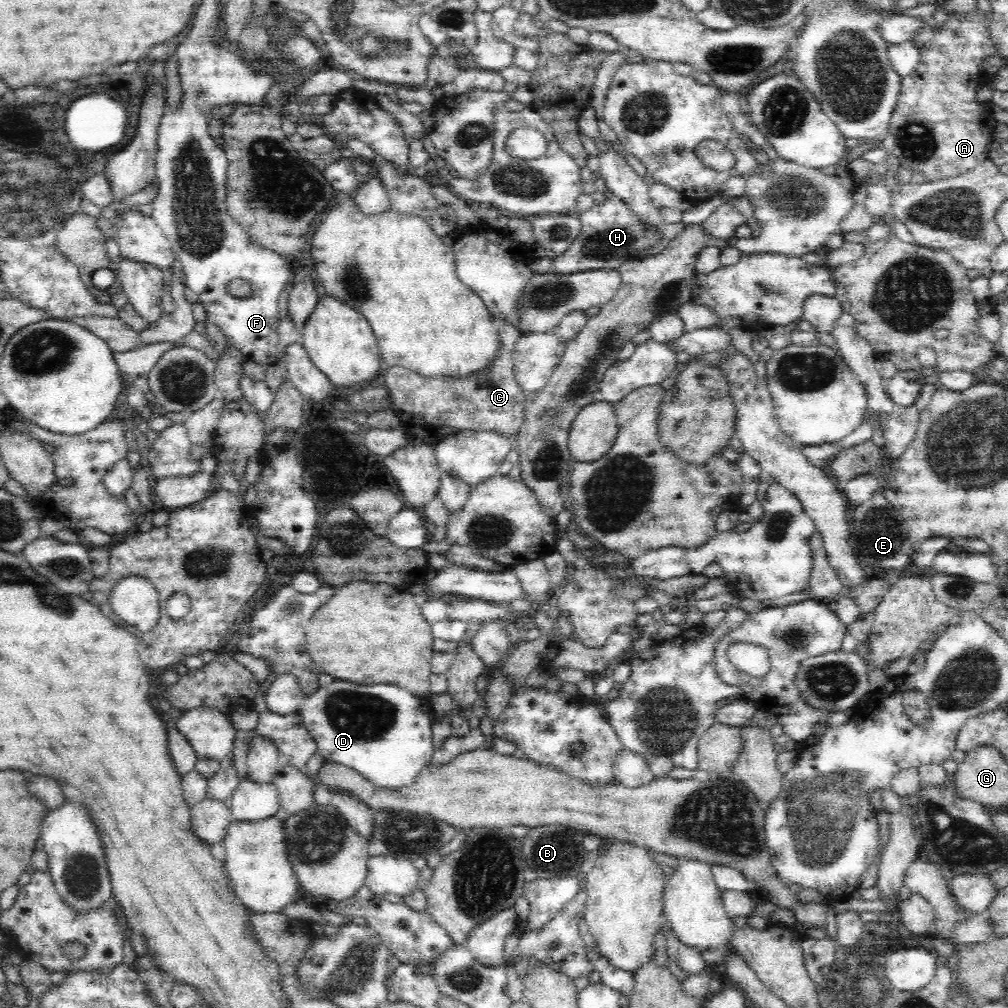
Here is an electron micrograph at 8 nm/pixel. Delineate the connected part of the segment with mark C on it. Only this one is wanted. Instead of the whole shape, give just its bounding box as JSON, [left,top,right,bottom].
[382,318,525,445]

